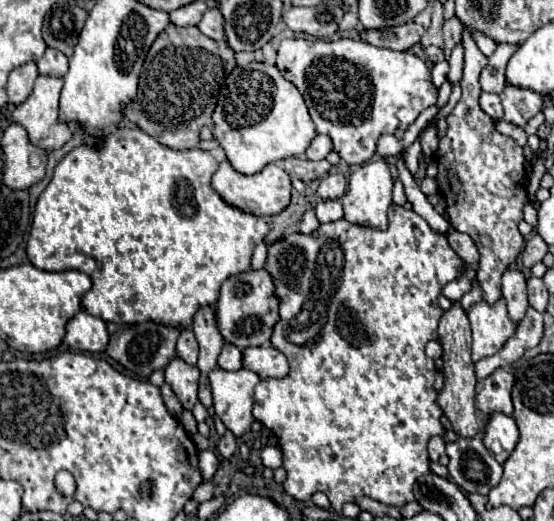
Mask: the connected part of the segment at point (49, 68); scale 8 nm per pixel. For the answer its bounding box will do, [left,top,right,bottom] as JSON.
[37,49,67,77]

